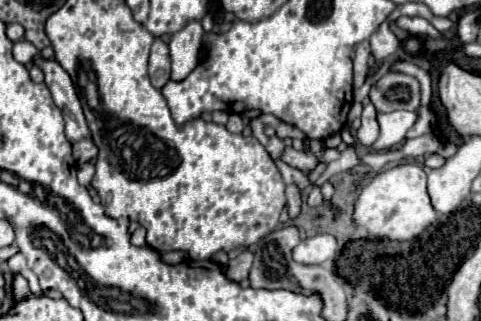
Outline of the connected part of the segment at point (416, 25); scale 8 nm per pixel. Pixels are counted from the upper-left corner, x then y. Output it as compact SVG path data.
M400 17L398 25L406 29L410 35L428 35L428 37L440 37L440 33L422 17Z

